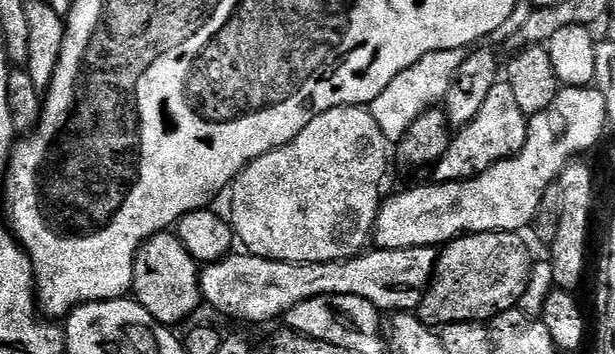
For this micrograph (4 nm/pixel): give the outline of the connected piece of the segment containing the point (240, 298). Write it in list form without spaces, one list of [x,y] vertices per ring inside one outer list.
[[[374,247],[359,256],[349,257],[346,261],[329,261],[328,263],[309,265],[308,263],[273,261],[238,251],[201,270],[202,300],[207,306],[210,304],[216,312],[223,313],[226,317],[235,317],[238,321],[251,321],[254,325],[262,325],[265,321],[274,321],[277,317],[278,320],[285,318],[286,313],[292,311],[292,307],[296,307],[296,303],[304,303],[308,299],[316,299],[324,295],[354,295],[360,299],[366,299],[380,311],[405,313],[418,309],[422,297],[434,278],[438,256],[439,250],[434,247],[408,247],[407,249]]]

